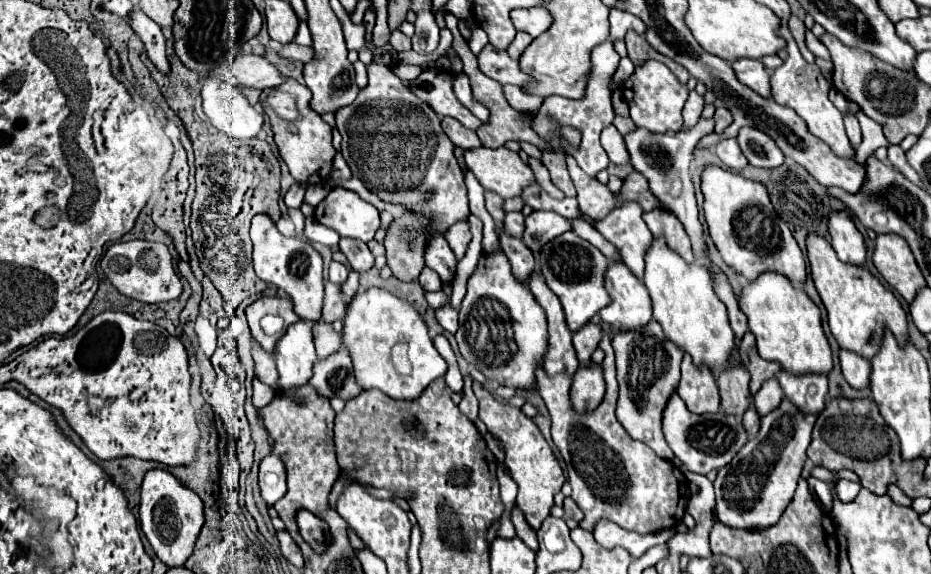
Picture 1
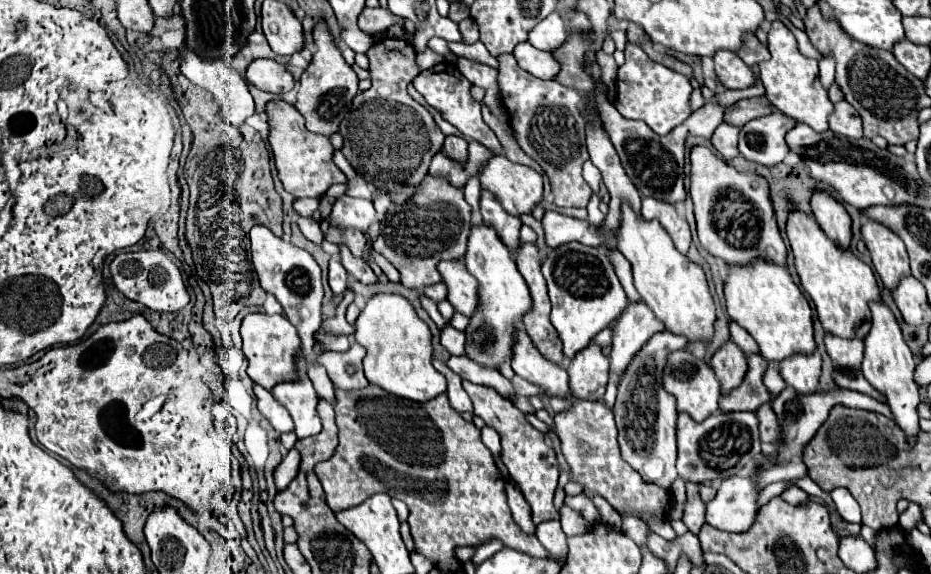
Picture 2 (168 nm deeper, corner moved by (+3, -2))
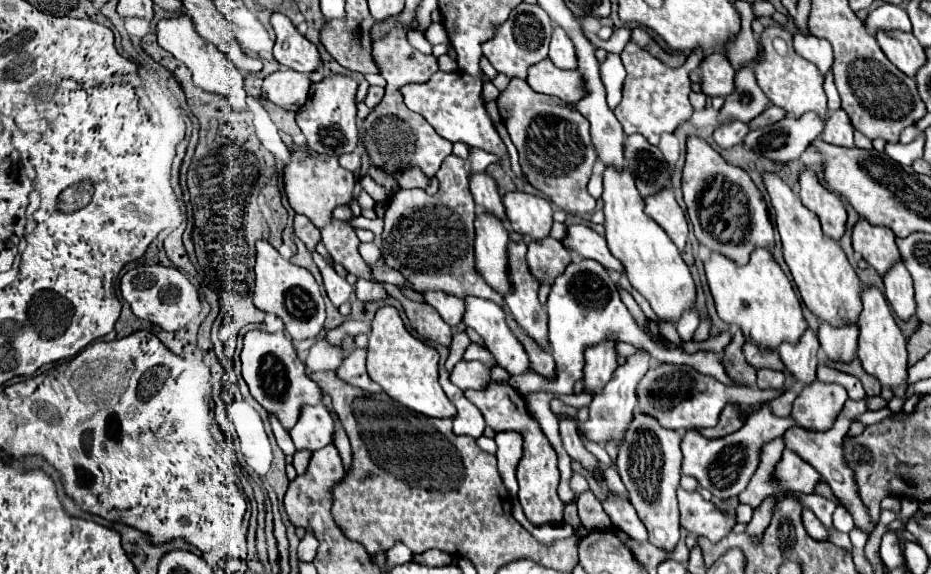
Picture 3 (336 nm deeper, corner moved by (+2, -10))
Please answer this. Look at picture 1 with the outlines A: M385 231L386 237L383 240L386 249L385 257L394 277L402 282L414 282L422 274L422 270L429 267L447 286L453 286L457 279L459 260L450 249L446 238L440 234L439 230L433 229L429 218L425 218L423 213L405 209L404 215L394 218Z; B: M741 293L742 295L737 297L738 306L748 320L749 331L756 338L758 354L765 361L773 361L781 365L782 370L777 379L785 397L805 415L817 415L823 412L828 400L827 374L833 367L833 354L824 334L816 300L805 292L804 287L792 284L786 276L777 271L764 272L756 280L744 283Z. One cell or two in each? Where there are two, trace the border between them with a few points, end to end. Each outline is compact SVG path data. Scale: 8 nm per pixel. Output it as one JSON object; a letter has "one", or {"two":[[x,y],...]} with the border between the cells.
{"A":{"two":[[439,233],[435,233],[428,240],[424,250],[423,259],[427,266]]},"B":{"two":[[782,369],[794,374],[815,372],[826,375]]}}

